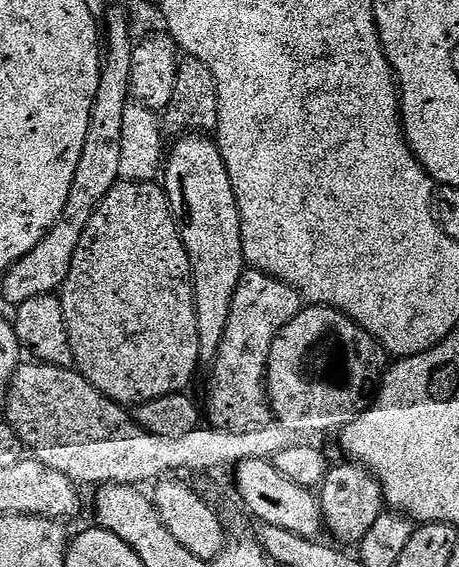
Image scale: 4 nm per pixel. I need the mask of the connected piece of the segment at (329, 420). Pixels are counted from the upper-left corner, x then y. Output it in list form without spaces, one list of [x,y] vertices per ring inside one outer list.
[[[325,305],[303,307],[302,310],[278,332],[270,348],[270,358],[268,359],[268,367],[266,368],[266,391],[270,399],[273,416],[276,418],[277,424],[283,425],[284,427],[292,427],[292,431],[303,435],[309,435],[309,433],[326,433],[329,429],[335,429],[335,431],[341,430],[343,427],[349,425],[358,414],[370,408],[381,386],[382,379],[386,375],[387,368],[388,354],[386,348],[383,347],[368,330],[356,324],[347,313],[342,313],[339,309],[327,309]]]

